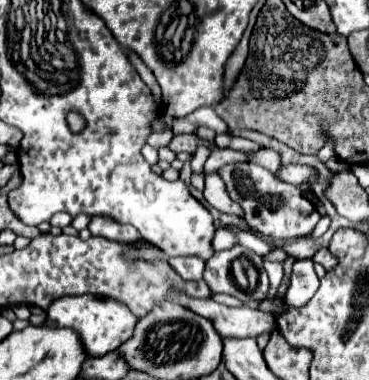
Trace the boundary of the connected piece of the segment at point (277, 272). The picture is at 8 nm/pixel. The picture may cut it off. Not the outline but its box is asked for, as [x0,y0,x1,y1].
[265,263,283,299]

